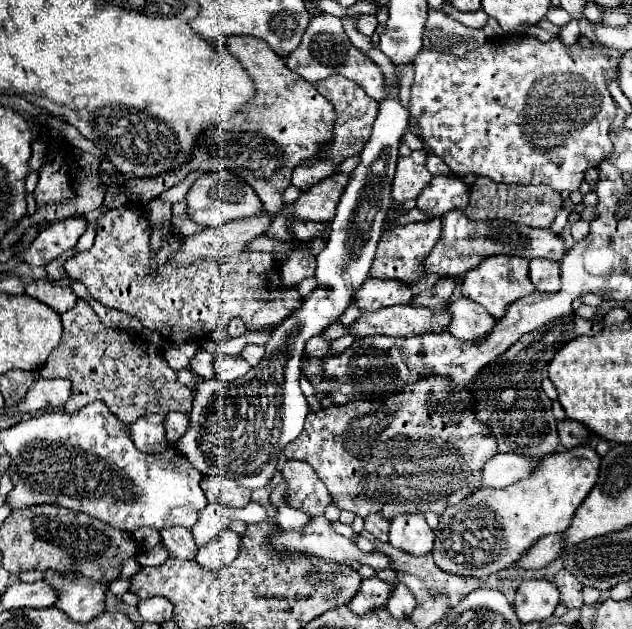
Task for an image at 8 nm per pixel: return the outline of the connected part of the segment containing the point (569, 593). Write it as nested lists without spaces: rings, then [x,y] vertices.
[[[560,570],[554,584],[560,590],[560,598],[568,608],[582,608],[584,600],[582,600],[582,584],[576,580],[576,576],[572,576],[568,570]]]

